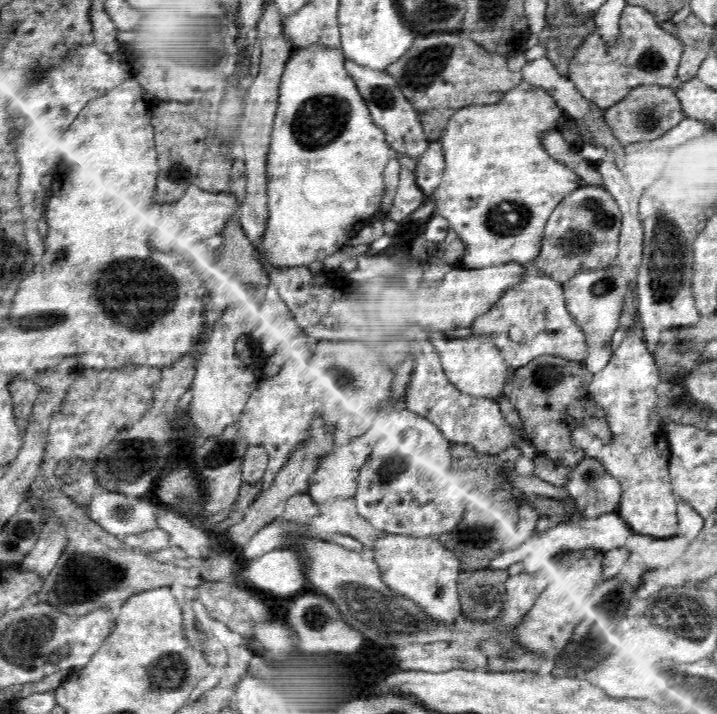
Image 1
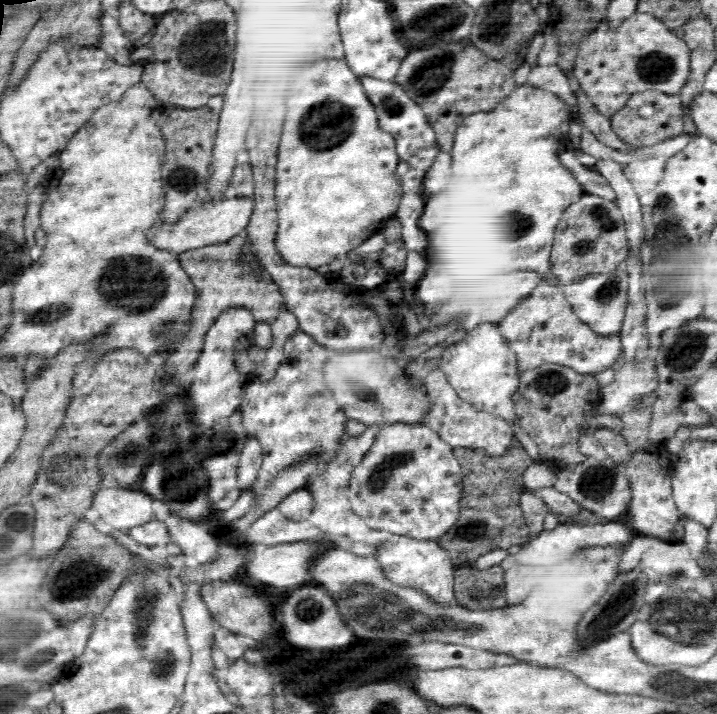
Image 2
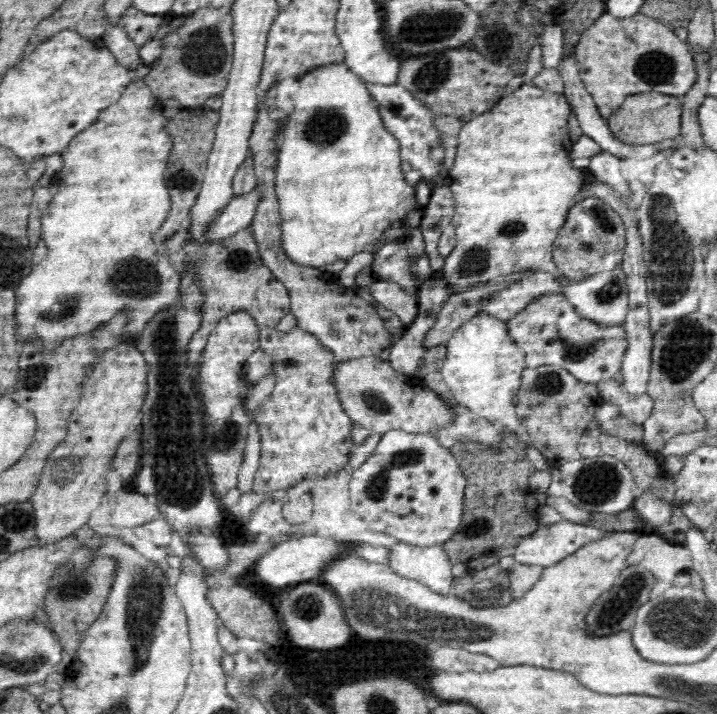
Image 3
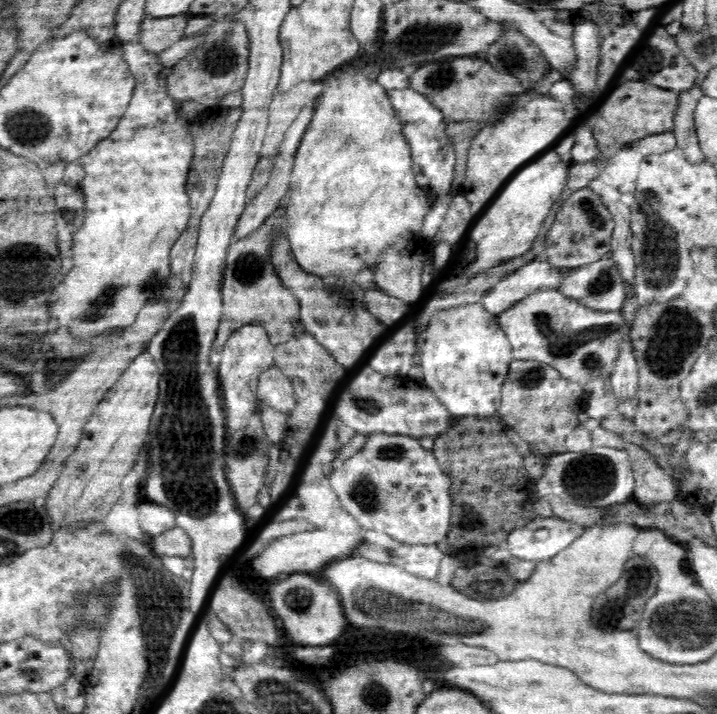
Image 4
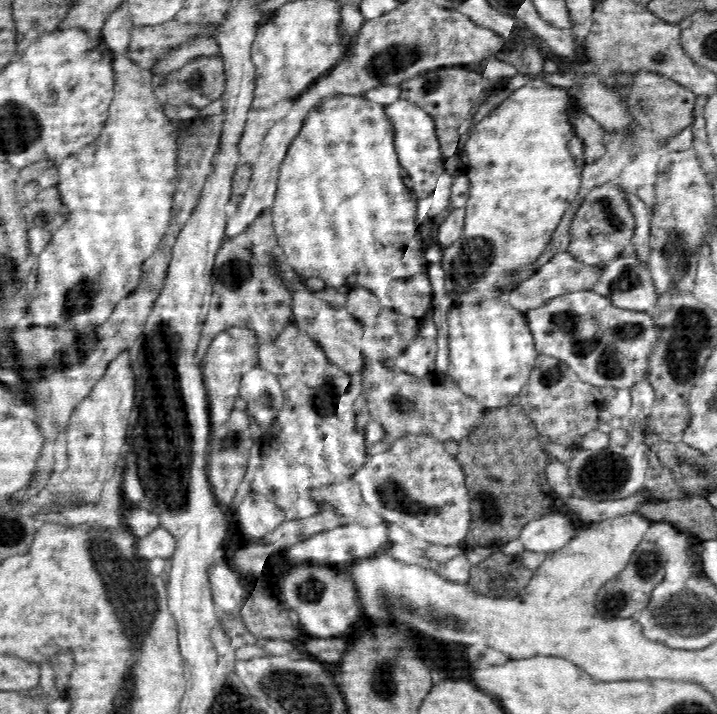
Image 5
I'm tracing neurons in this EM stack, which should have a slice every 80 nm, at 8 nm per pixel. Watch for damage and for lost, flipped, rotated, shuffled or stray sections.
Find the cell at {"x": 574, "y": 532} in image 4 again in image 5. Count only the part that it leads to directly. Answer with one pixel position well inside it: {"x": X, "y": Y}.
{"x": 544, "y": 536}

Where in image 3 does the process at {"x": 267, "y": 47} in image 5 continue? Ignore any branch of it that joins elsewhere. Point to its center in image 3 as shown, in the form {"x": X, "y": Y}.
{"x": 303, "y": 36}

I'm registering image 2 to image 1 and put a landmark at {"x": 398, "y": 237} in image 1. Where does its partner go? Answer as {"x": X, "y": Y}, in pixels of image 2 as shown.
{"x": 404, "y": 242}

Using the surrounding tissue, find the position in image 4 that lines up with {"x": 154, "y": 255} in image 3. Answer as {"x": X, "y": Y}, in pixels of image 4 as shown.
{"x": 172, "y": 262}

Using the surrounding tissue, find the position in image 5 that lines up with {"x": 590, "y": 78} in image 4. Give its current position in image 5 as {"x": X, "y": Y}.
{"x": 578, "y": 54}

